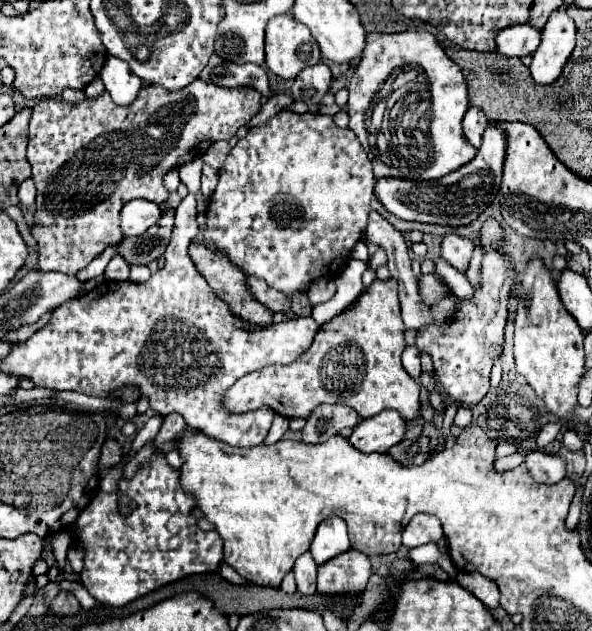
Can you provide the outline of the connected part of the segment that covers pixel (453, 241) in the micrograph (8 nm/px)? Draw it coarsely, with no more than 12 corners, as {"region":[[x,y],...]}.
{"region":[[458,235],[442,239],[442,259],[466,273],[476,243]]}

